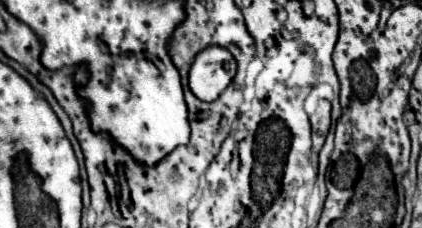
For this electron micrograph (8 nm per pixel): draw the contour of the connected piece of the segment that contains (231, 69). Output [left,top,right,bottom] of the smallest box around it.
[189,46,237,102]

